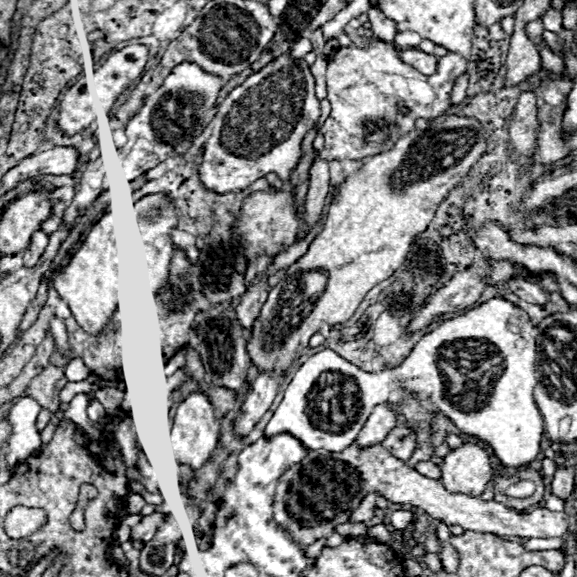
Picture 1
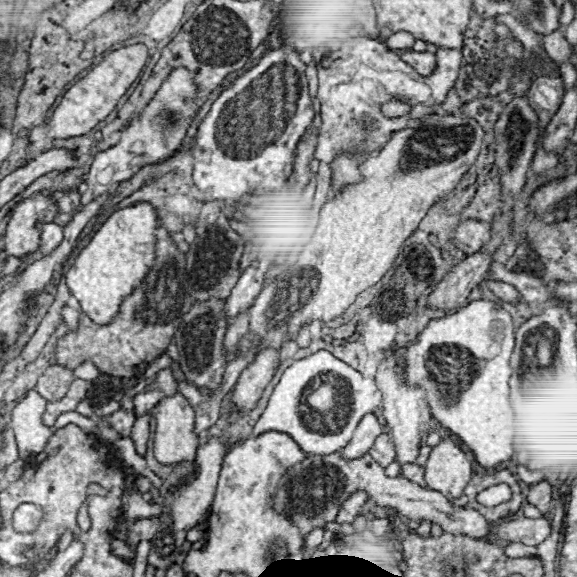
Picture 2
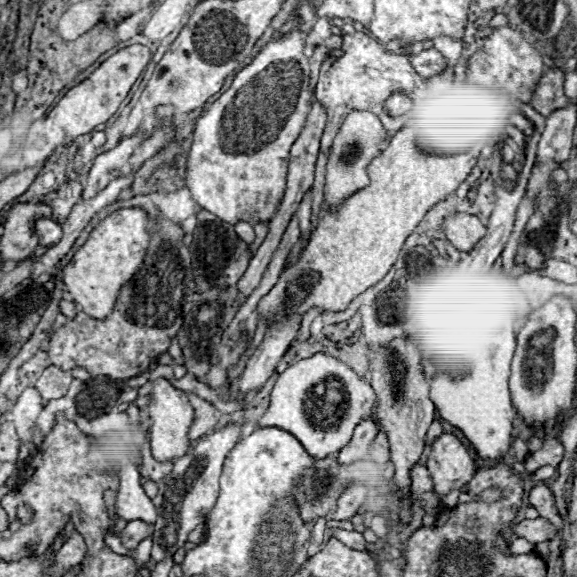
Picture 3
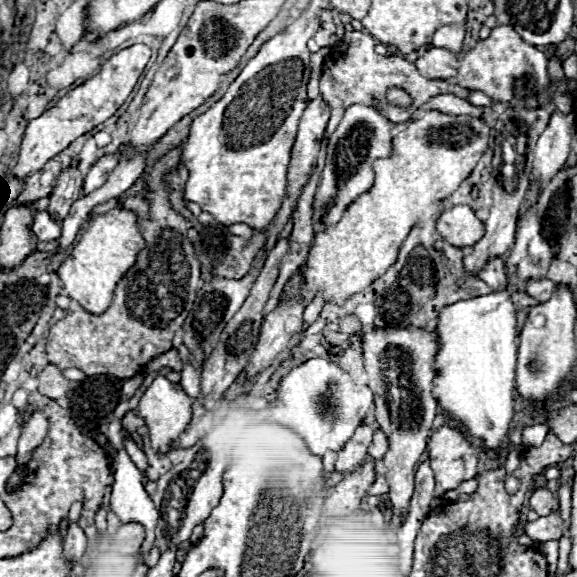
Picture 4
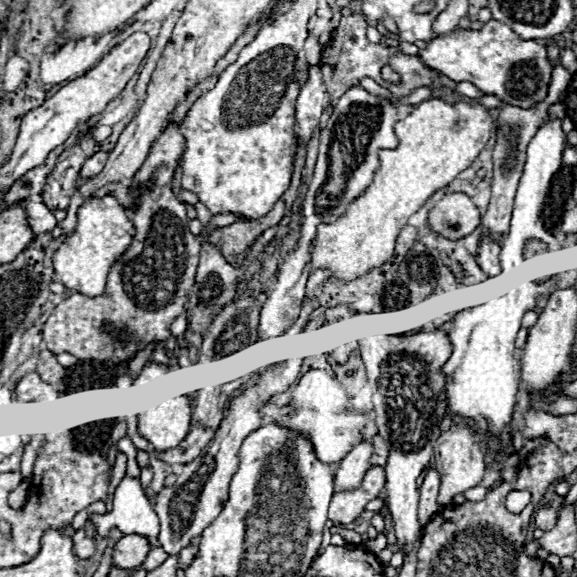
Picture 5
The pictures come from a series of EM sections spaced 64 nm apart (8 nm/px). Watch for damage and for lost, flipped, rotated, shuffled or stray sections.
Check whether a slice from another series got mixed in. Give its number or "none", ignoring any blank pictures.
none

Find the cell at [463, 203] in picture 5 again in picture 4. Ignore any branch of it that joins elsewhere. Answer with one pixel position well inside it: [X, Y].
[457, 226]

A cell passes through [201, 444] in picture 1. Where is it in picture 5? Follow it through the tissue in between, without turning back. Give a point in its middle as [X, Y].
[164, 418]

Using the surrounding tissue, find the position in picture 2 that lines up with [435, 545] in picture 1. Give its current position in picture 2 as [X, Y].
[416, 550]

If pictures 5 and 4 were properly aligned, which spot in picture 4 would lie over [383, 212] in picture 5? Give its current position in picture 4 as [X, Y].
[385, 219]

